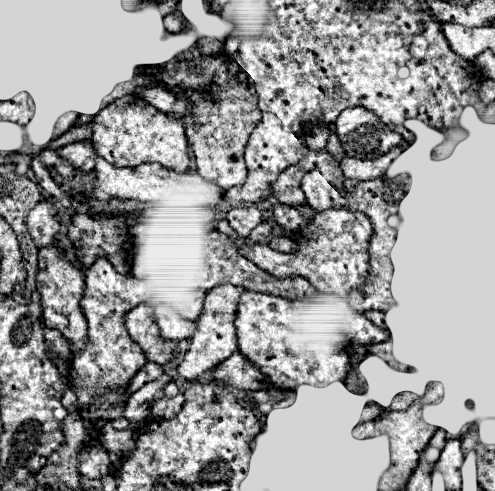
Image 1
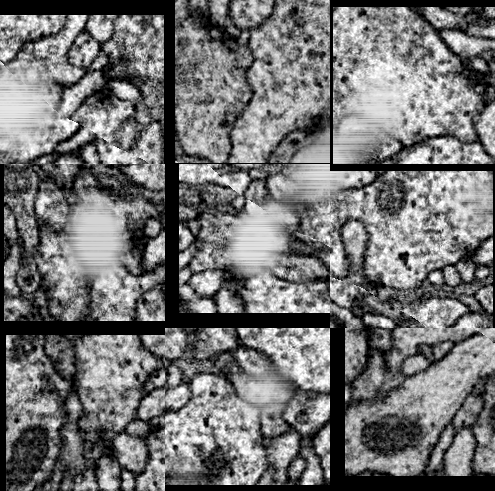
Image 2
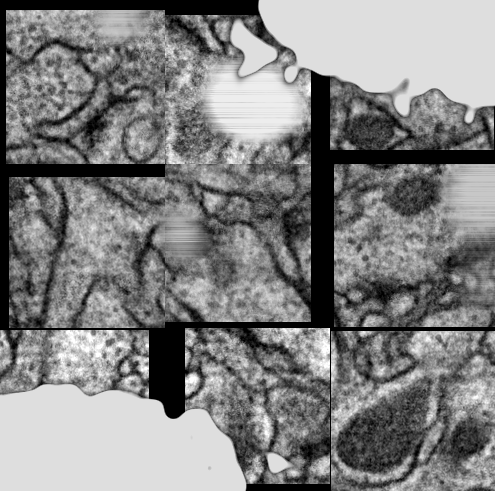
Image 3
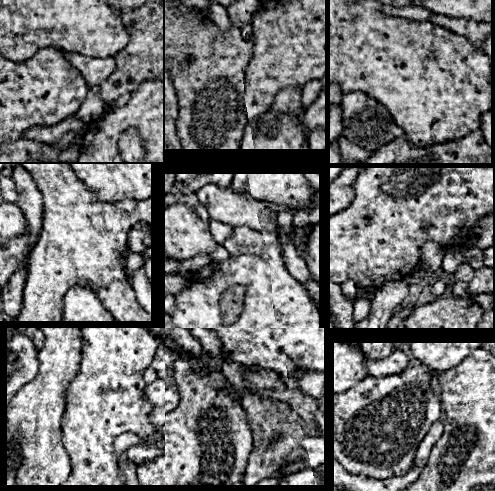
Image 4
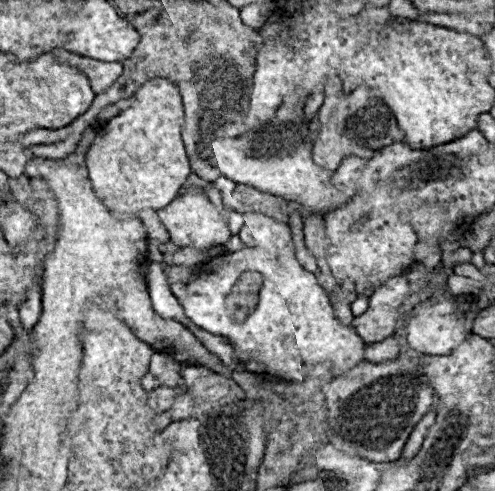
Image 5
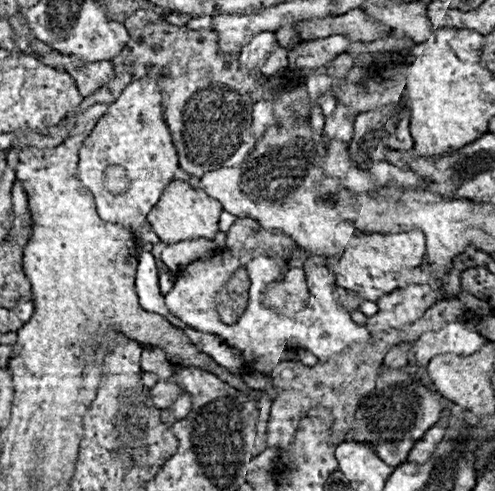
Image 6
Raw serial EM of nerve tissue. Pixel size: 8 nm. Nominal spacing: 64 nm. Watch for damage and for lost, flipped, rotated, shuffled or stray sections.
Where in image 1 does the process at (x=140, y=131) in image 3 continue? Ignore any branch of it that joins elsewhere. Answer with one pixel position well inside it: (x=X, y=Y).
(x=225, y=103)

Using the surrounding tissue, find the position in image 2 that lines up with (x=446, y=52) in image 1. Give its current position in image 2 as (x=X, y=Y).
(x=446, y=60)

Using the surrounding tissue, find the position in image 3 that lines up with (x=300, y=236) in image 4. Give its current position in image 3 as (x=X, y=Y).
(x=294, y=236)

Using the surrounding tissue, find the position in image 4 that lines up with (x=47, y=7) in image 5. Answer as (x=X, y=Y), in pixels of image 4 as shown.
(x=41, y=4)

